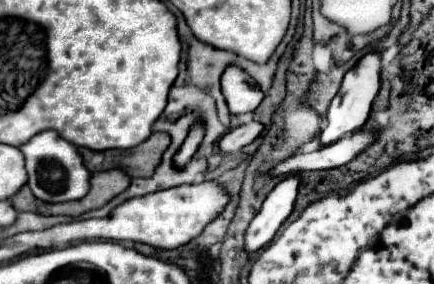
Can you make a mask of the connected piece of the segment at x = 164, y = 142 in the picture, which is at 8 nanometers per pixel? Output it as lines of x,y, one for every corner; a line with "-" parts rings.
152,133
144,143
128,149
128,151
90,151
80,149
84,165
90,173
120,169
128,173
132,179
136,177
152,177
154,169
162,161
162,153
168,149
170,139
166,133

